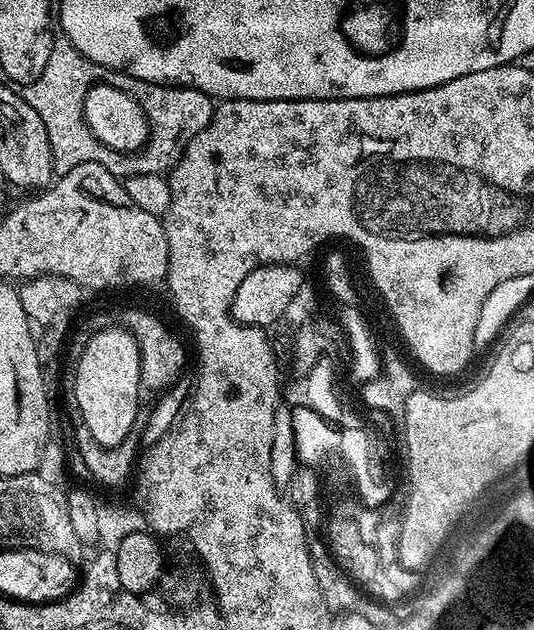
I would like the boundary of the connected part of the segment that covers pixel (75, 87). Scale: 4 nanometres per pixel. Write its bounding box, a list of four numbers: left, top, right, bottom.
[24,40,214,180]

